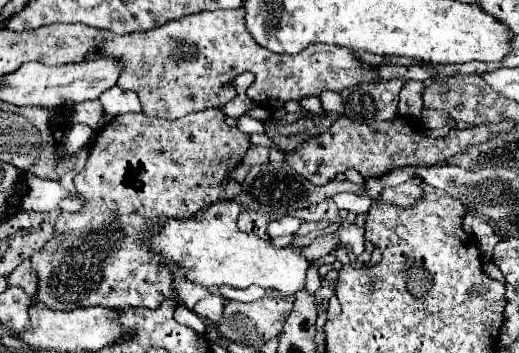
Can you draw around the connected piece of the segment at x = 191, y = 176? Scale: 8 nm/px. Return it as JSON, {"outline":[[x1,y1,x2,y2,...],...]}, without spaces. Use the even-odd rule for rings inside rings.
{"outline":[[210,107,206,111,190,113,178,121,150,119,142,113,118,115,94,133,90,143,90,155,84,169,74,177,76,191,86,199,86,205,78,213,60,213,56,221,56,233,64,235,62,245,54,255,38,251,30,257,34,273,38,275,38,303,54,311,72,311,86,307,158,307,166,297,176,299,172,291,172,277,168,267,152,255,140,239,144,237,146,219,162,217,186,217,202,207,220,201,234,199,240,191,240,183,230,179,230,173,240,165,250,143,246,135,236,127,226,125,224,111]]}

